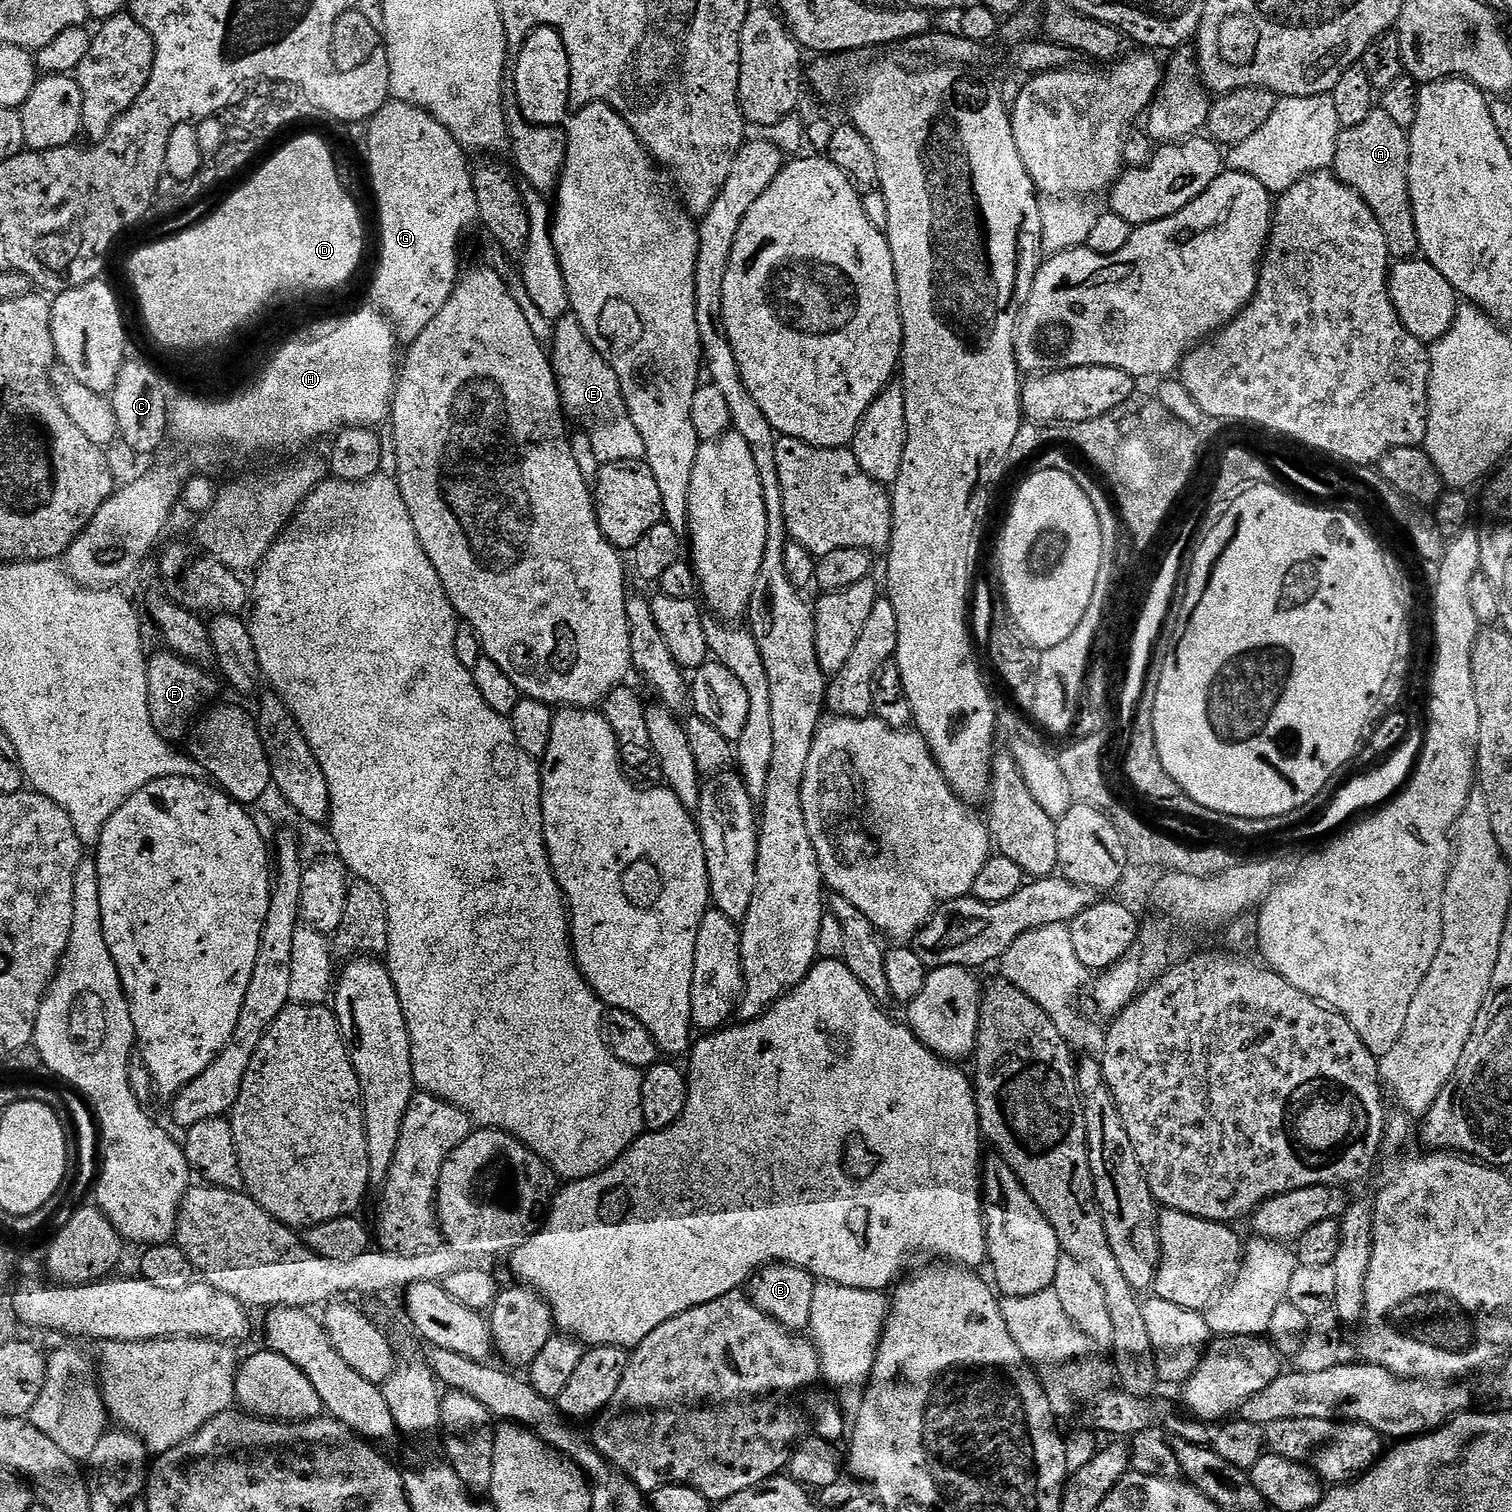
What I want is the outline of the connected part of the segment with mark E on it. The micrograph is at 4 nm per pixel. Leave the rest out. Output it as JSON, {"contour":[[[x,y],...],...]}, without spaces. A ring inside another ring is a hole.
{"contour":[[[571,314],[555,321],[552,332],[550,359],[552,371],[556,374],[556,387],[560,389],[560,402],[567,415],[577,420],[579,427],[587,432],[590,446],[601,464],[626,462],[627,460],[644,460],[644,443],[642,434],[628,417],[628,407],[624,405],[624,395],[620,389],[620,379],[614,370],[594,350],[588,341],[588,335]]]}

